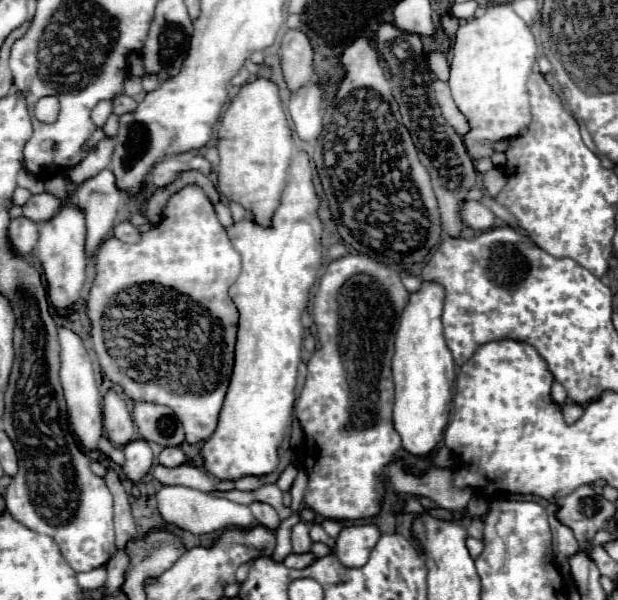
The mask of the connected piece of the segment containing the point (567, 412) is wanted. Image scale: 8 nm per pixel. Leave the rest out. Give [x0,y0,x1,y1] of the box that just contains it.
[562,403,582,425]

